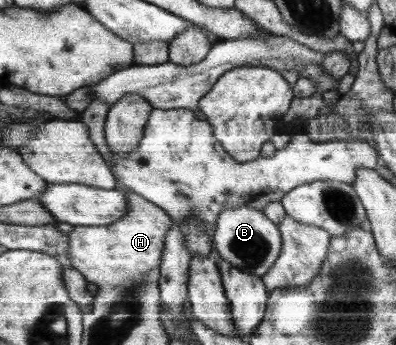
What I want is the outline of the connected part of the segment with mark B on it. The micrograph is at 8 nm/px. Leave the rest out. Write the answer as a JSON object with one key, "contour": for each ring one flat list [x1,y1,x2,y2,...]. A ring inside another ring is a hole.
{"contour":[[249,206,229,208,222,212,212,243,226,262,259,277,275,266,283,248,280,227,264,213]]}

